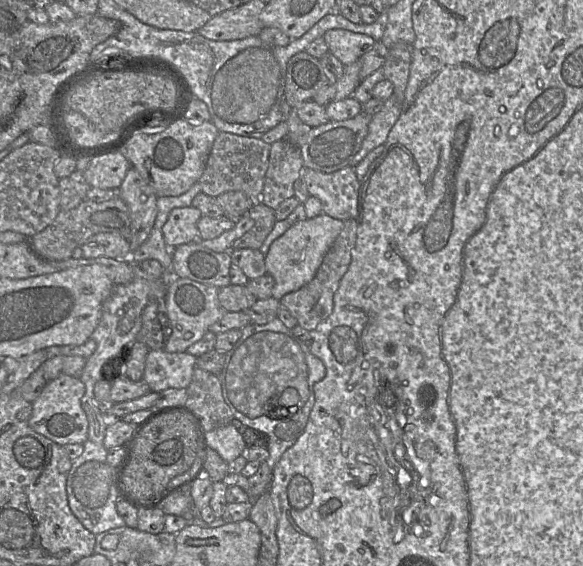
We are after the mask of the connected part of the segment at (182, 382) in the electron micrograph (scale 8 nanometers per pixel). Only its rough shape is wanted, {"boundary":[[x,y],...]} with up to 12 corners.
{"boundary":[[149,350],[142,380],[152,392],[186,389],[187,352]]}

